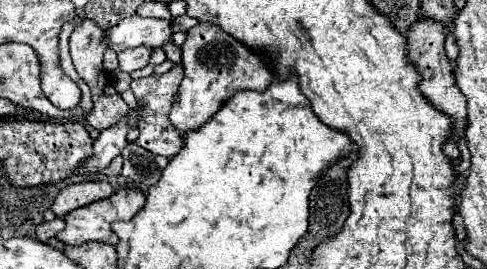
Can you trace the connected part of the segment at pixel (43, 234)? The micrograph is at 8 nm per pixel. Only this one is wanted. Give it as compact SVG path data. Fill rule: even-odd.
M53 219L53 221L43 221L37 227L37 239L39 241L49 241L53 237L57 237L57 233L61 233L65 229L65 221L63 219Z

